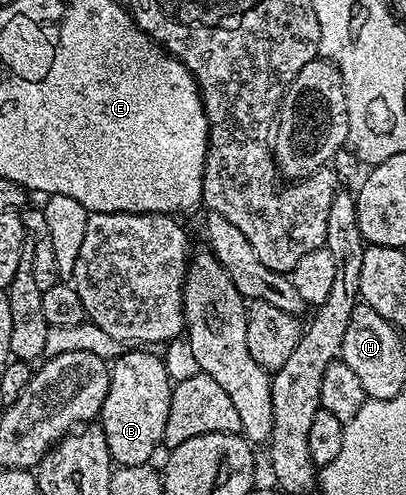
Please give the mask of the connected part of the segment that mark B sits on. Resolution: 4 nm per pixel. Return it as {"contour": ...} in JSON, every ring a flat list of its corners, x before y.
{"contour":[[129,348,112,363,109,391,99,415,107,448,118,467,143,466,165,440,167,414,171,408,173,386,167,376,164,357,148,354,145,348]]}

